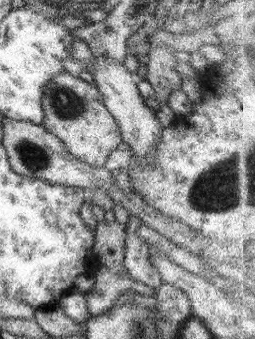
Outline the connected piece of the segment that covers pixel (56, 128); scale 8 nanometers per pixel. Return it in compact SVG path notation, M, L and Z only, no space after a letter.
M69 72L54 76L43 89L43 125L51 134L63 141L67 150L89 166L105 167L107 159L122 144L122 136L116 118L103 102L103 95L93 84L73 76Z

